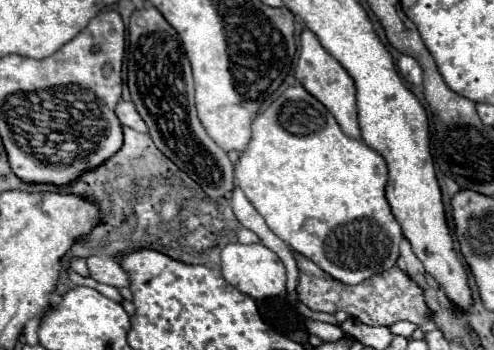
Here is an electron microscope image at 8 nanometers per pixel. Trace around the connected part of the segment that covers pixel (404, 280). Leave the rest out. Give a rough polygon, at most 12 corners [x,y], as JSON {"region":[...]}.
{"region":[[305,255],[297,297],[311,311],[345,311],[365,325],[433,311],[397,265],[359,285],[327,275]]}

